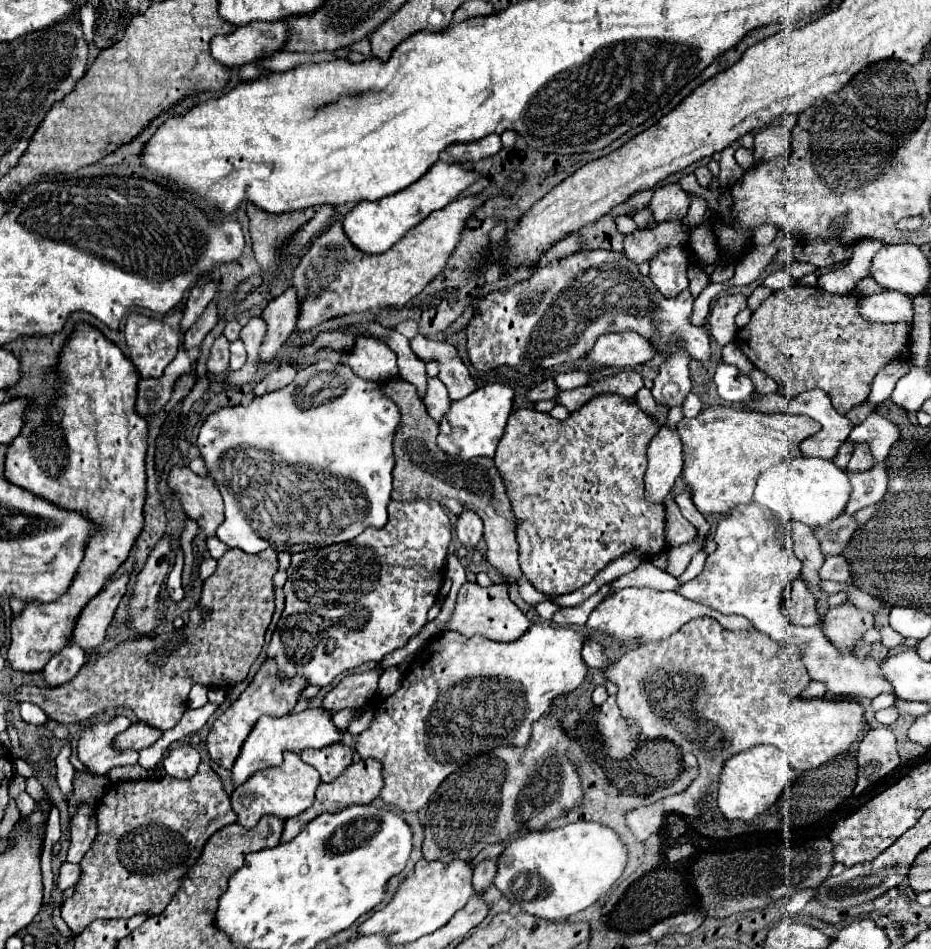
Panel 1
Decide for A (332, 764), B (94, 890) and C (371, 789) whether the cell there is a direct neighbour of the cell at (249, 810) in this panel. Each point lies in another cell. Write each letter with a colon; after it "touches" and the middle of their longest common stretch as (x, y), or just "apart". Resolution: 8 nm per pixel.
A: touches (311, 766)
B: touches (233, 809)
C: touches (306, 808)

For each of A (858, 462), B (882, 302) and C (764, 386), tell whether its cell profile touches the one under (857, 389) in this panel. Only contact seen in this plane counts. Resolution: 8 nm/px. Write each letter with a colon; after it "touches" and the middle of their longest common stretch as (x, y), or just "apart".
A: apart
B: touches (878, 321)
C: touches (768, 375)

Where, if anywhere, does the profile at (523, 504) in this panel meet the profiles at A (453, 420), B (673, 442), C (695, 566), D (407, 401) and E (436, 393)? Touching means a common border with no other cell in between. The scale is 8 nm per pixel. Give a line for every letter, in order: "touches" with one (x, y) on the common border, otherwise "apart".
A: touches (501, 435)
B: touches (645, 473)
C: apart
D: touches (513, 513)
E: apart

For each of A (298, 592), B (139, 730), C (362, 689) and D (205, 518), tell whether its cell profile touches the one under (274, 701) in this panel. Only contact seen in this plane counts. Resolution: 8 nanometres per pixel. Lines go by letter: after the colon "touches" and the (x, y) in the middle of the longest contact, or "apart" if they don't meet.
A: touches (286, 677)
B: apart
C: apart
D: apart

